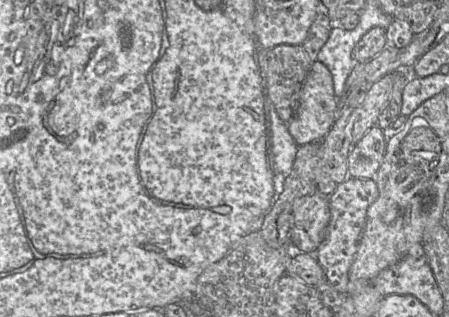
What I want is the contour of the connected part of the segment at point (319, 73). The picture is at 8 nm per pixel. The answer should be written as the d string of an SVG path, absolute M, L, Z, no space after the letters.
M312 62L310 71L300 92L299 103L287 129L298 146L320 143L334 124L340 107L340 100L334 94L333 78L321 62Z

